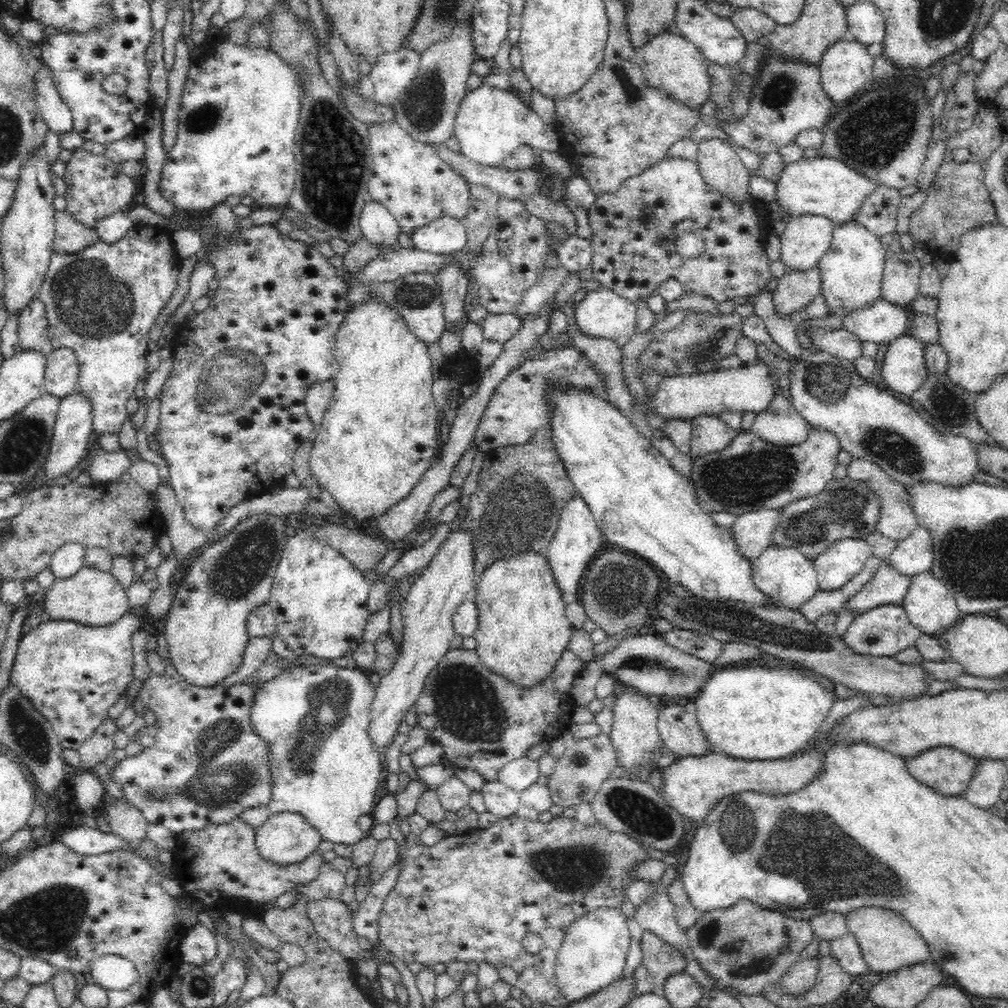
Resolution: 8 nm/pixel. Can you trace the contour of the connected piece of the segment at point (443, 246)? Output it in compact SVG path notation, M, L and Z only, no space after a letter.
M442 215L418 228L410 234L412 246L439 255L449 255L464 248L467 234L459 219Z

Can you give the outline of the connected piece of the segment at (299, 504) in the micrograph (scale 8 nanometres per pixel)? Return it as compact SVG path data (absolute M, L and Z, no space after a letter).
M306 485L299 487L281 486L277 492L247 498L229 509L228 514L220 520L218 525L222 525L228 532L241 518L246 518L249 514L257 512L278 513L280 515L302 513L306 504L313 500Z

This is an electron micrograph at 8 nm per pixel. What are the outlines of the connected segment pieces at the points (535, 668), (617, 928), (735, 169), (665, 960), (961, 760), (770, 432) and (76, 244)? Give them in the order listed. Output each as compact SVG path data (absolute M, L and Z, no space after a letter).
M526 551L516 557L508 555L492 561L479 576L476 601L478 608L478 628L474 638L475 650L480 661L504 677L520 685L532 686L548 676L560 655L569 645L573 627L564 615L563 593L556 584L554 571L546 555L536 551Z
M598 908L572 922L565 929L555 964L554 977L562 993L570 1002L579 1001L620 979L630 946L631 930L621 909Z
M703 138L698 143L696 162L710 187L734 200L750 197L747 185L750 170L742 164L736 150L726 139Z
M644 932L641 946L642 958L633 974L633 996L652 992L655 986L664 984L670 973L680 972L685 965L676 949L650 932Z
M945 746L932 747L905 759L912 778L943 795L963 794L976 763L976 758Z
M780 394L756 415L751 431L766 442L788 446L804 442L809 427L809 422Z
M66 209L57 211L54 252L74 254L100 239L94 227L88 227L72 217Z

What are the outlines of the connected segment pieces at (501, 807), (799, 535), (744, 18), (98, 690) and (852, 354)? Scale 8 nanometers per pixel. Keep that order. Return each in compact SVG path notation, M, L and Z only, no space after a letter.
M496 780L486 781L481 792L488 808L487 811L492 812L500 819L516 814L521 803L518 791Z
M830 479L828 484L815 495L798 498L782 508L782 520L772 534L772 545L794 545L806 557L814 559L834 541L843 538L864 539L876 530L875 525L882 512L882 501L870 483L862 479Z
M735 7L729 18L748 43L758 42L772 34L779 24L758 8Z
M132 609L104 626L86 626L68 619L45 617L41 623L23 634L16 652L9 680L20 689L36 709L50 719L62 748L79 749L108 717L108 709L132 678L132 634L147 627L144 612Z
M816 330L814 340L808 342L811 348L826 352L842 362L856 363L863 356L863 341L860 341L848 330L826 332Z

